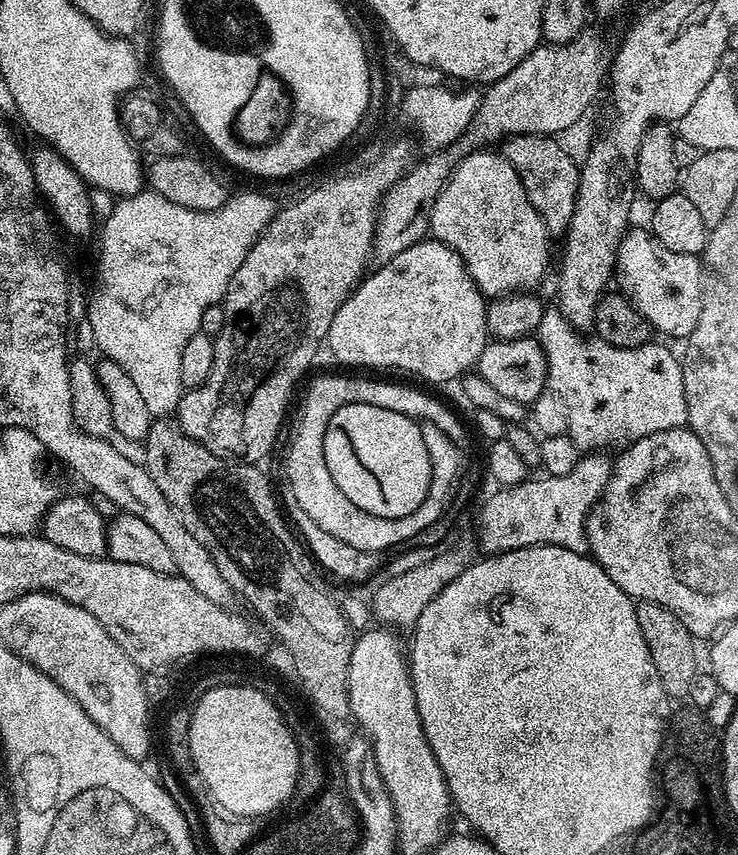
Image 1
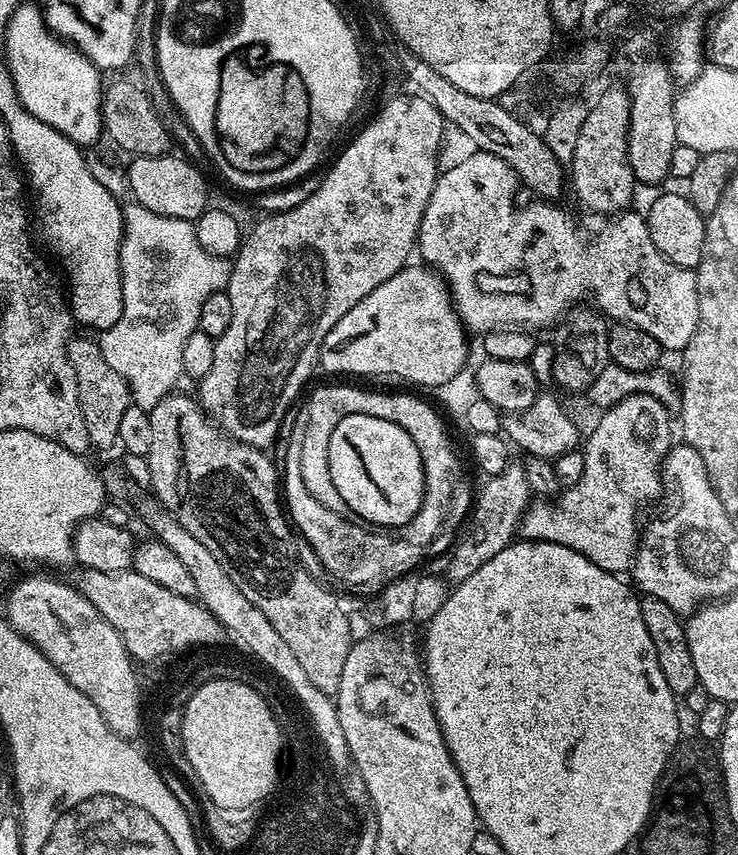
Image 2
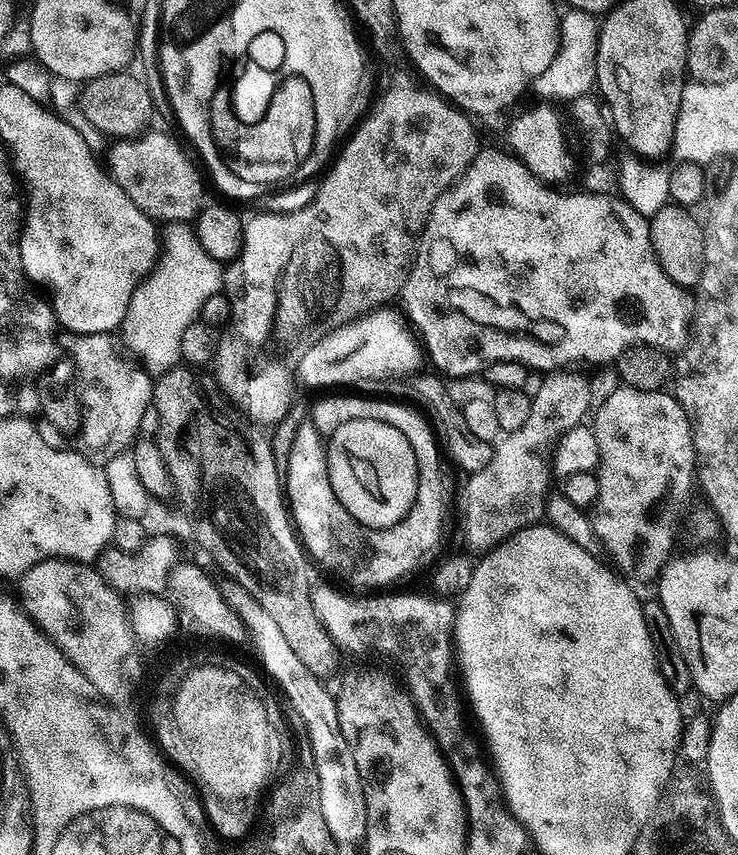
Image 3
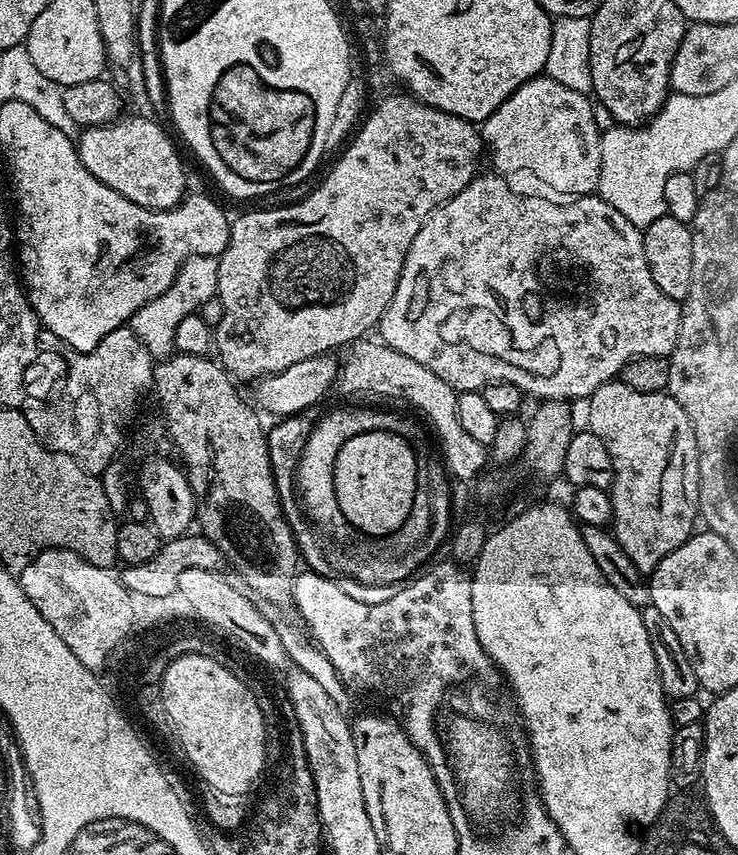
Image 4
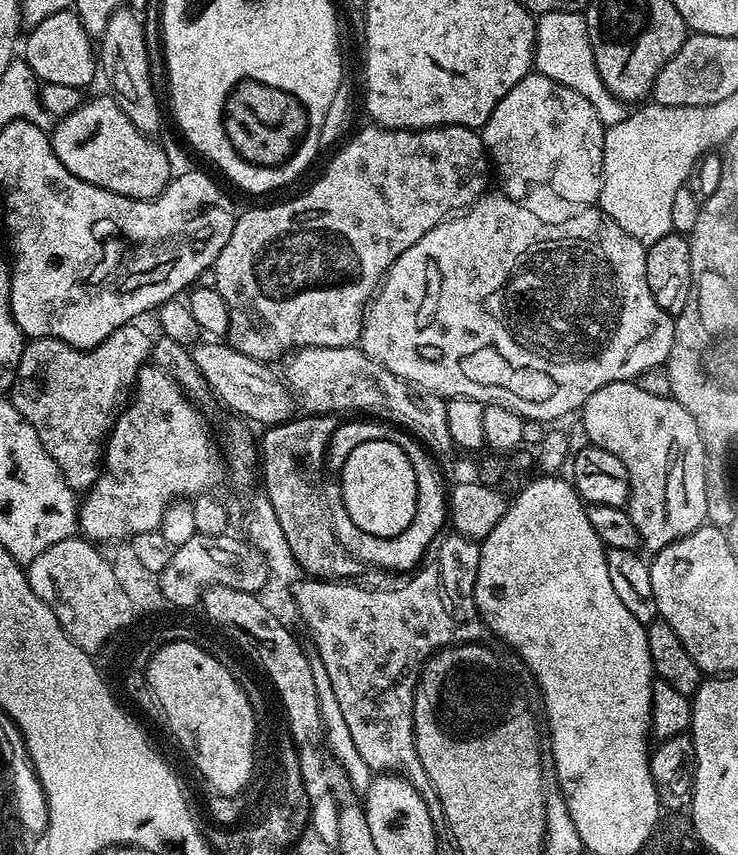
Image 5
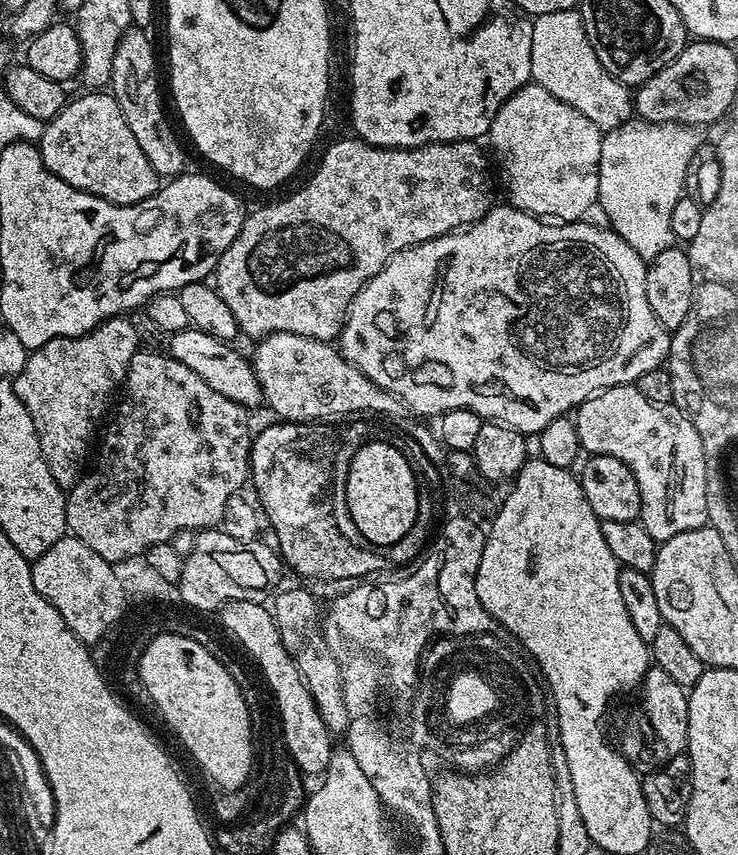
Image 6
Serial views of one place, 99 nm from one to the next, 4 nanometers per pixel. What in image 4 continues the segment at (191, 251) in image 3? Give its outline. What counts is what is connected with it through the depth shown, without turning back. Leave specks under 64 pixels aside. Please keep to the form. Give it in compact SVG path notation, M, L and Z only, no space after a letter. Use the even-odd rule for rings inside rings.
M191 256L165 292L150 302L140 304L133 314L130 327L153 358L167 358L174 352L174 330L182 318L199 313L206 301L217 295L219 259L214 256Z

